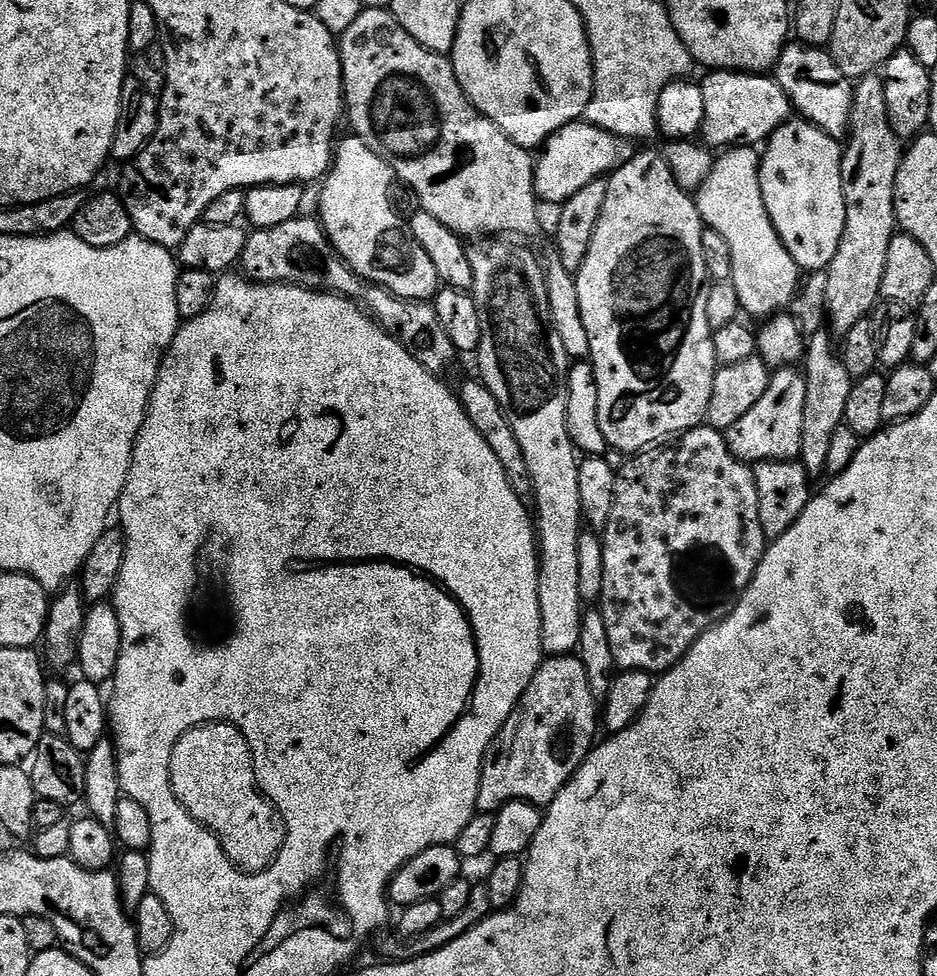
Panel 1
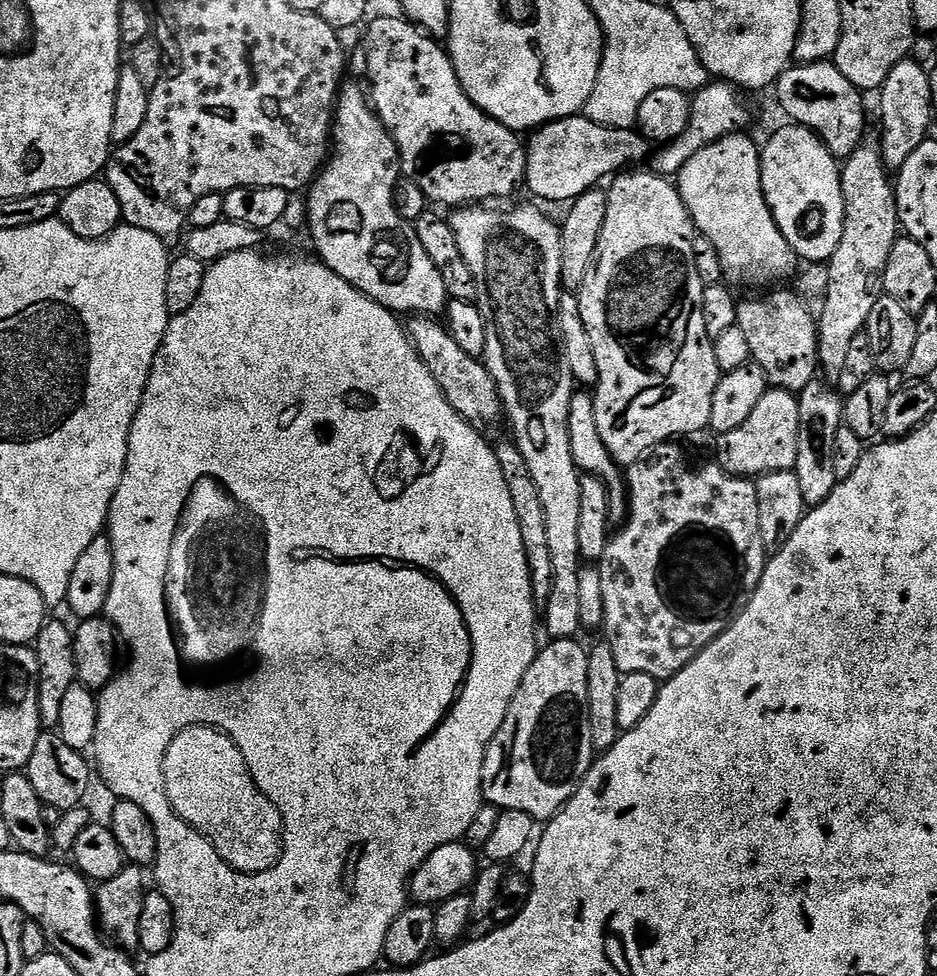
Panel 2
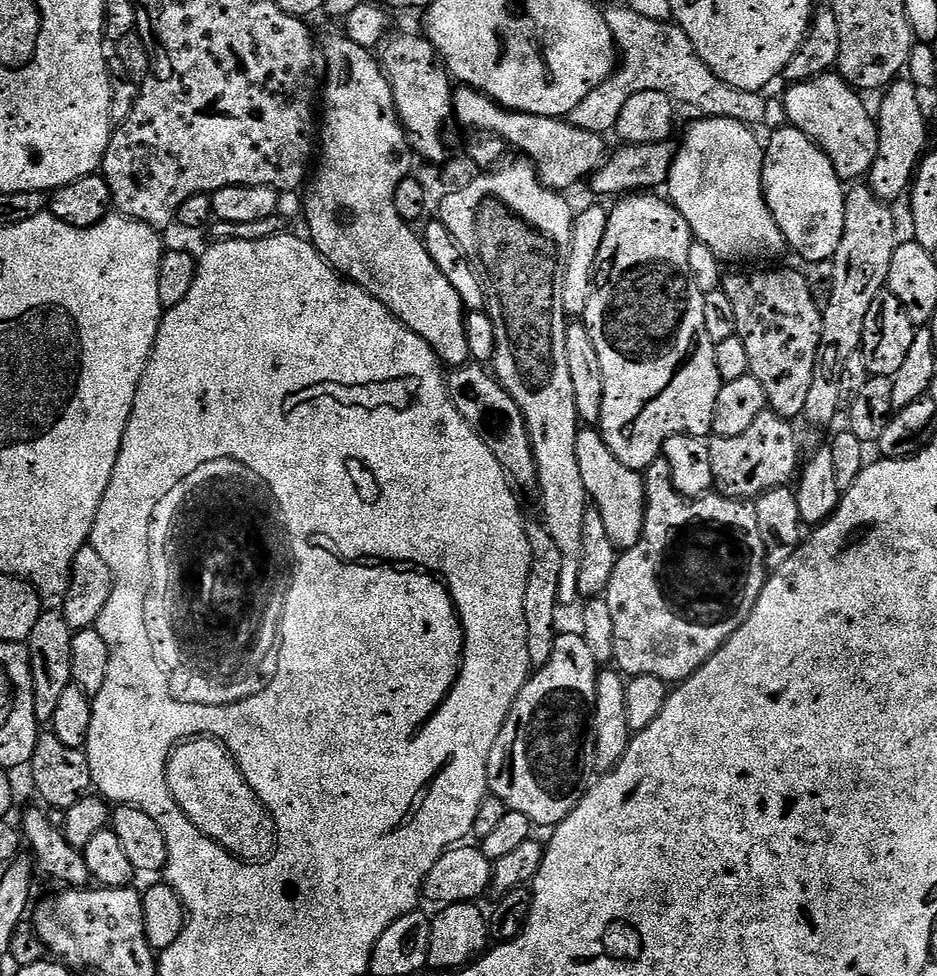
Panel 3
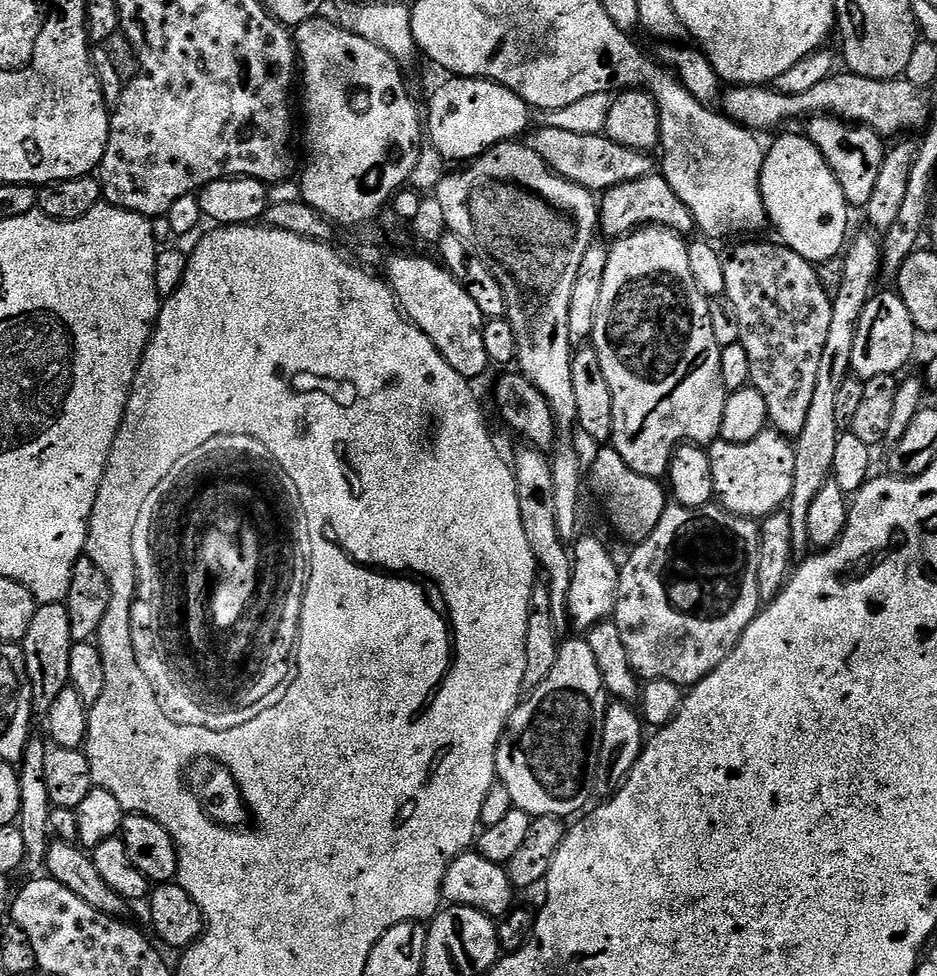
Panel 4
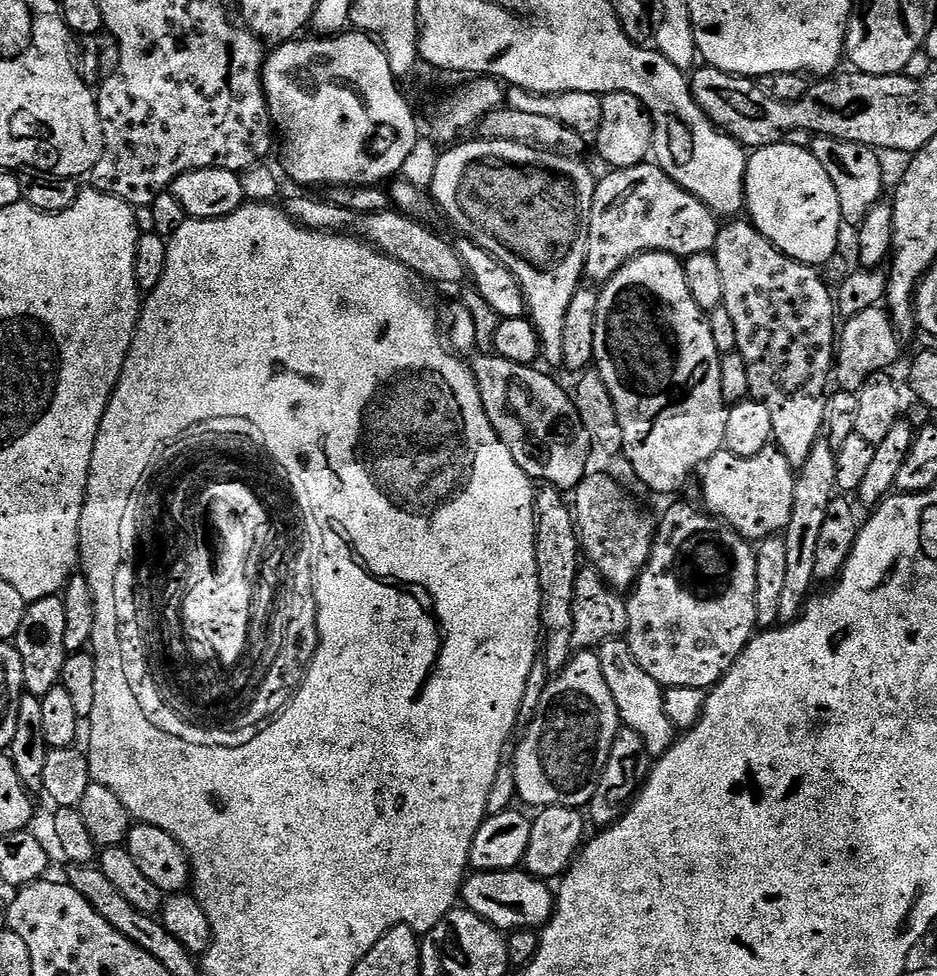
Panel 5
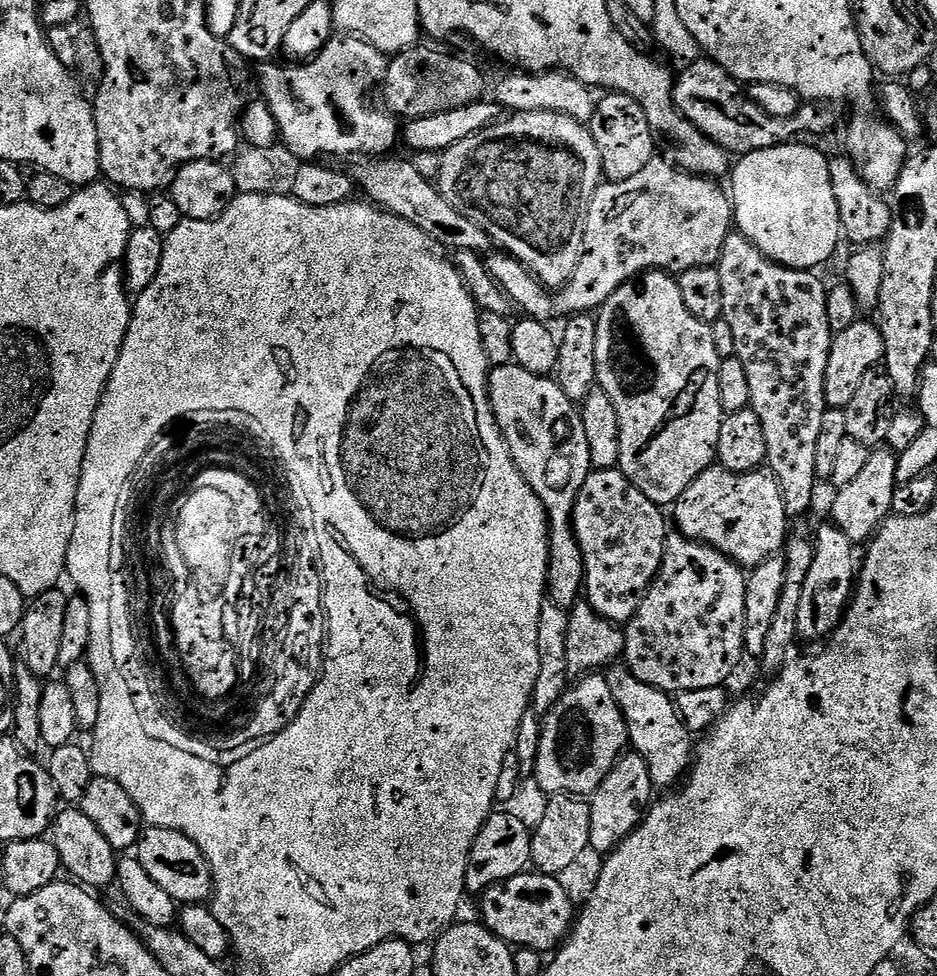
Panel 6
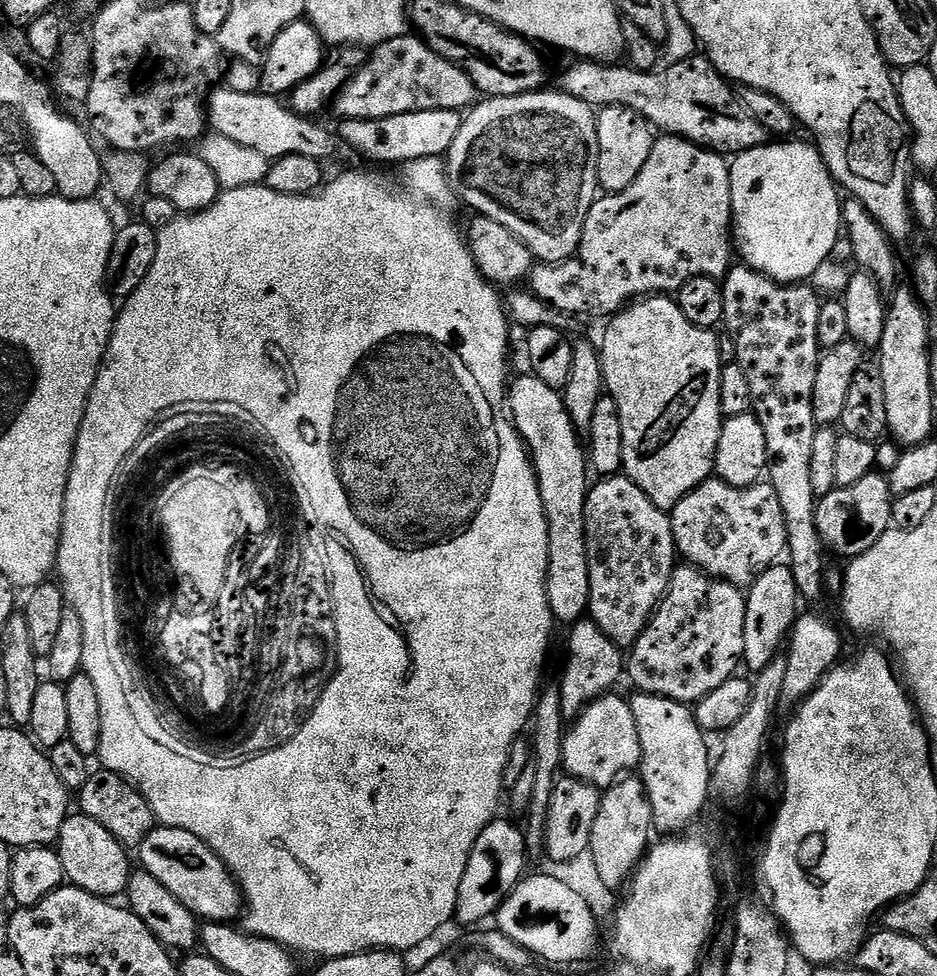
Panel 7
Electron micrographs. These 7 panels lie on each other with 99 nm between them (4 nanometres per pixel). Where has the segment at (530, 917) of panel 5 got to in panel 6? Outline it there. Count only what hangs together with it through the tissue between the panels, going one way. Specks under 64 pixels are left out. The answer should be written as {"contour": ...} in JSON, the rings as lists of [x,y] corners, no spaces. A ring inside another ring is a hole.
{"contour":[[[525,870],[504,884],[496,884],[483,893],[483,923],[509,946],[533,948],[543,954],[551,953],[571,933],[574,923],[572,900],[560,882],[555,876]]]}

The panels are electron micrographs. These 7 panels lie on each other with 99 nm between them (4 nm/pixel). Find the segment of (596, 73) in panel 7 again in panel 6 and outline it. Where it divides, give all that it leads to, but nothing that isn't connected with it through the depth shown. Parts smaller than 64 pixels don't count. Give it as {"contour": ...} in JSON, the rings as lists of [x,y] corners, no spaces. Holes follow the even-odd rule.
{"contour":[[[701,58],[687,65],[680,77],[675,77],[670,88],[671,99],[676,101],[676,109],[681,112],[708,140],[713,140],[725,153],[736,152],[737,157],[750,154],[754,150],[770,150],[780,144],[793,143],[803,132],[812,136],[824,136],[836,128],[840,112],[832,102],[801,103],[798,114],[783,120],[774,118],[748,97],[741,81],[736,80],[725,68],[719,68],[714,61]]]}

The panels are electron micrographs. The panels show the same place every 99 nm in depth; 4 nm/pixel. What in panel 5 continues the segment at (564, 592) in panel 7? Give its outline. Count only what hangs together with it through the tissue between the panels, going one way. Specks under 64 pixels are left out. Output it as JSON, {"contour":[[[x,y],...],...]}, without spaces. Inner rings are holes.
{"contour":[[[495,354],[474,357],[470,360],[470,367],[476,379],[478,394],[482,398],[484,409],[494,430],[499,434],[506,450],[510,450],[517,466],[528,475],[528,479],[533,482],[541,480],[539,482],[541,485],[554,488],[561,494],[575,490],[589,471],[590,445],[588,436],[584,433],[582,418],[578,418],[576,403],[572,401],[569,389],[564,389],[554,377],[539,372],[539,367],[503,360]]]}

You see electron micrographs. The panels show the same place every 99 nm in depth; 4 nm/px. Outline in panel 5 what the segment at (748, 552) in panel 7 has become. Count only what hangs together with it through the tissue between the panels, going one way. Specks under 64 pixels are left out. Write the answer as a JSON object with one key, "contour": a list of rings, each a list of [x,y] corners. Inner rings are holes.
{"contour":[[[774,446],[762,450],[762,454],[754,454],[754,458],[738,458],[729,452],[718,451],[704,463],[699,476],[703,507],[741,538],[759,542],[783,533],[794,506],[796,478],[793,468]]]}

